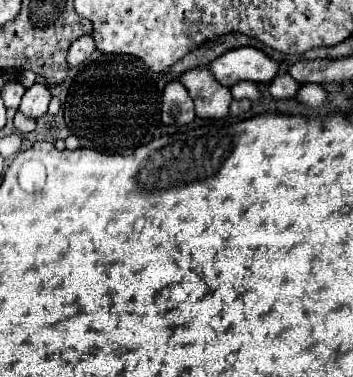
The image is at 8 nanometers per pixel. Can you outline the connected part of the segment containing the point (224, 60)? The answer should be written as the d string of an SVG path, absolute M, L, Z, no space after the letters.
M255 47L231 49L219 59L215 59L209 67L217 81L225 87L231 87L241 79L253 83L267 83L279 73L279 63Z

